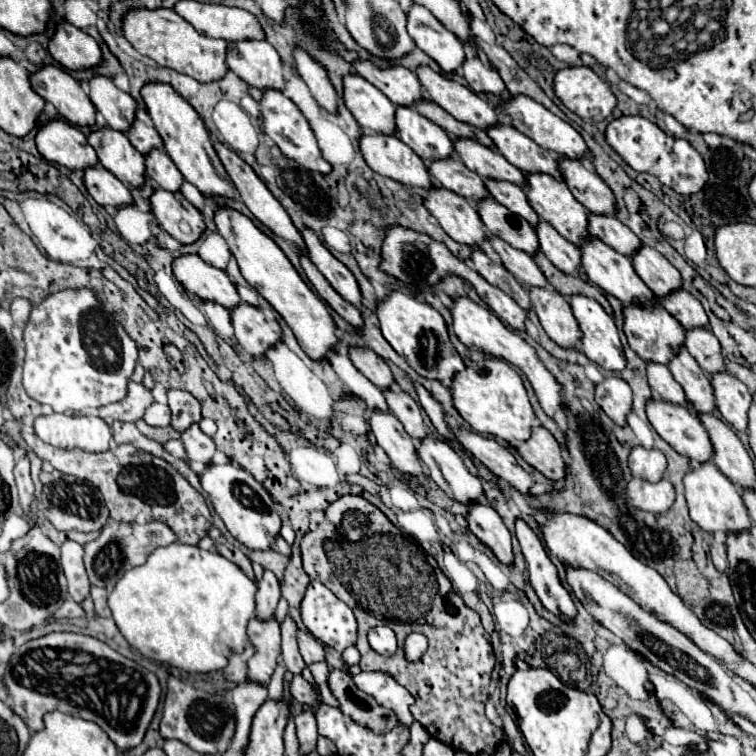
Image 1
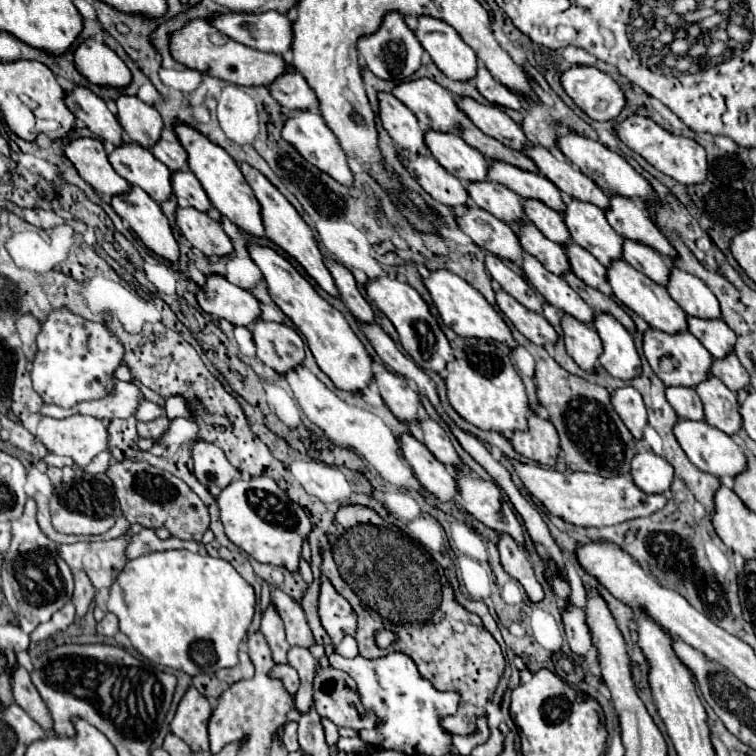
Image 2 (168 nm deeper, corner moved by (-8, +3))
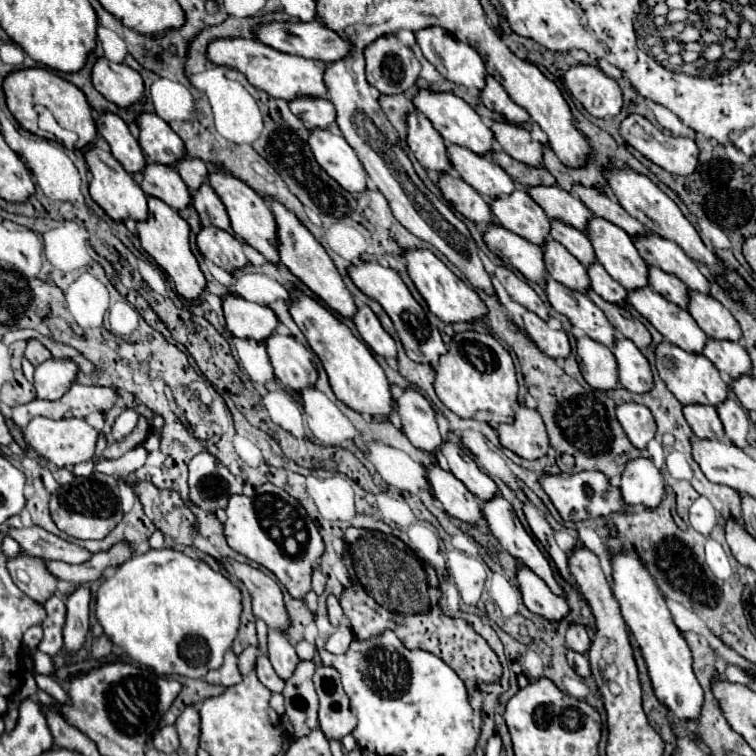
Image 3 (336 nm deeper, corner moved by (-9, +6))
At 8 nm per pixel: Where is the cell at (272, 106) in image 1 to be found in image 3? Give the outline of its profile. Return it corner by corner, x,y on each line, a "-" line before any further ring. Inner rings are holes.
314,129
310,133
310,149
318,165
338,185
342,185
342,189
350,193
368,189
368,173
364,171
356,151
346,143
340,133

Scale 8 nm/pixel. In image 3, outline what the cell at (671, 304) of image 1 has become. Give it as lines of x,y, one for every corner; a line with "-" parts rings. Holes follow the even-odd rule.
708,339
704,355
712,361
712,365
722,375
726,375
730,379
738,379
738,377
752,373
752,361
740,343

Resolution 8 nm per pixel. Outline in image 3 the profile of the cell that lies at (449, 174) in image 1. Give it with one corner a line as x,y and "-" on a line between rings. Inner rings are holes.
524,189
494,199
490,207
502,227
528,239
530,243
544,247
550,239
548,215
542,213
542,207

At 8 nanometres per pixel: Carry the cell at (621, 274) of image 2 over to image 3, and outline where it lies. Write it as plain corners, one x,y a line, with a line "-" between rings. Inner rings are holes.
636,289
628,293
628,303
644,315
668,343
688,351
688,353
702,353
708,341
708,335
702,333
698,323
692,319
688,311
682,311
678,305
666,301
654,289

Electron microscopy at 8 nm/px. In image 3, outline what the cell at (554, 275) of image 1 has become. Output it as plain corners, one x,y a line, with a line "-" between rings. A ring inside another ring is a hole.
594,291
588,293
588,297
604,311
604,315
608,317
608,321
612,323
612,327
626,339
634,341
636,347
646,349
650,343
652,343
652,335
648,333
648,329
630,315
630,311
626,311
624,307
618,307
618,305
612,305
608,301
604,301
600,295
596,295

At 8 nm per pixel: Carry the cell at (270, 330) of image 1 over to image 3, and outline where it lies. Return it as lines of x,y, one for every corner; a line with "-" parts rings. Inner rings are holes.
274,333
266,341
266,349
274,367
274,375
284,387
300,393
316,385
316,365
312,361
312,353
294,337

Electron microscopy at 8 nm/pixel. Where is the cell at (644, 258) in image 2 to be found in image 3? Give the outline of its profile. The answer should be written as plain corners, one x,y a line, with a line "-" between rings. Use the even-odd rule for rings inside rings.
650,267
650,287
670,303
678,305
680,309
688,309
688,303
690,303
688,287
678,277
664,273
662,269

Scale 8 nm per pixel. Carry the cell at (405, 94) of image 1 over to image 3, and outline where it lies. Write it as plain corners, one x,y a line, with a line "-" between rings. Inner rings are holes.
422,89
416,97
414,97
414,105
420,113
424,113
434,129
446,139
446,143
454,143
454,145
462,145
466,149
470,149
476,155
490,155
494,151
494,133
492,129
482,121
482,117
460,97
452,95
452,93
438,93
438,91
428,91

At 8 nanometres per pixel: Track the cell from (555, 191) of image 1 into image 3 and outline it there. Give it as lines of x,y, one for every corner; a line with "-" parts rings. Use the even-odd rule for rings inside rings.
594,217
588,223
588,239
594,245
598,263
616,279
624,289
634,291
648,287
648,265
638,257
638,249
630,241
630,235
614,223

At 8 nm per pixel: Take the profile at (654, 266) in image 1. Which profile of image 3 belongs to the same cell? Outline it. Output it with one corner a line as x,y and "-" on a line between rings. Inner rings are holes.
690,291
688,311
710,339
718,339
718,341
740,341
742,339
742,329
738,321
714,297

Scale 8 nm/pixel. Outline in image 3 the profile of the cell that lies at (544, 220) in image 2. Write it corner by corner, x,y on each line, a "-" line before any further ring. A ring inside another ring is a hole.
552,221
552,237
558,241
558,243
562,243
584,267
590,267
590,265
594,265
594,261
596,261
596,257
594,257
594,247
590,245
590,239
582,233
582,231
578,231
578,229
574,229
574,227
570,227
570,225
564,225
562,221

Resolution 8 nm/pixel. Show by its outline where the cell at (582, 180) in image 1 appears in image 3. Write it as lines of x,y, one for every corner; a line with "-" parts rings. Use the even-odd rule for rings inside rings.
646,233
646,237
632,237
632,241
650,267
658,267
664,273
678,277
692,291
710,295
710,281
700,273
696,263
690,261
674,241
662,239
654,233

